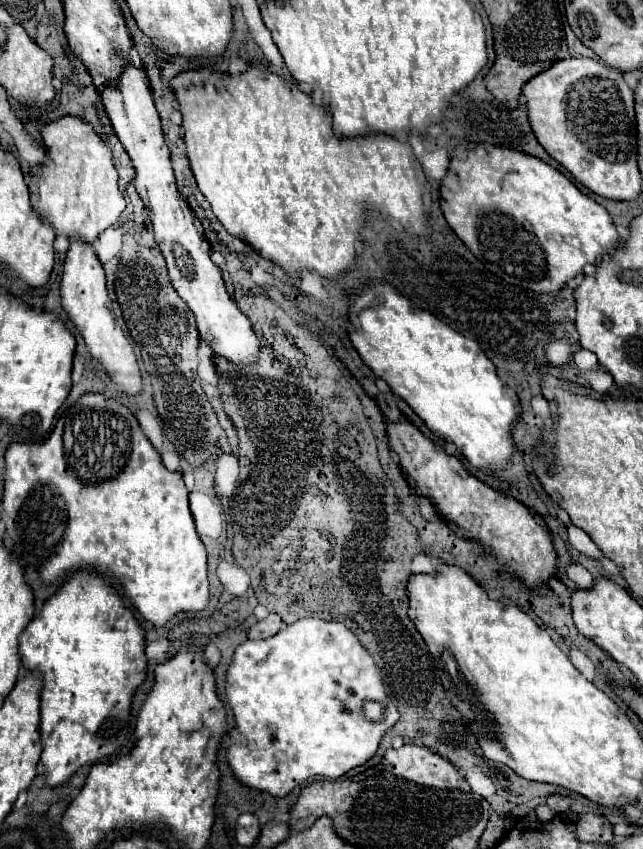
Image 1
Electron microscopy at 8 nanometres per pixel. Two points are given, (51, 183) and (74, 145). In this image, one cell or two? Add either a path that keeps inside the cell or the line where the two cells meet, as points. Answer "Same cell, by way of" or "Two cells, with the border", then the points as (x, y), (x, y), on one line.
Same cell, by way of (67, 169)

